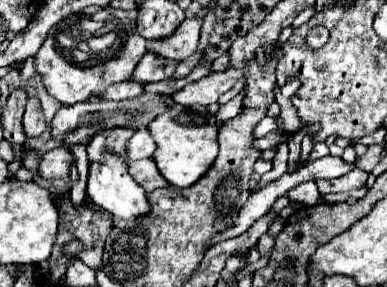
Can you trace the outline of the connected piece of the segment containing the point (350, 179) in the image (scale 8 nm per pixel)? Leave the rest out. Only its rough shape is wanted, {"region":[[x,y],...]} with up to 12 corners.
{"region":[[353,169],[339,179],[317,179],[321,195],[365,187],[367,173]]}

